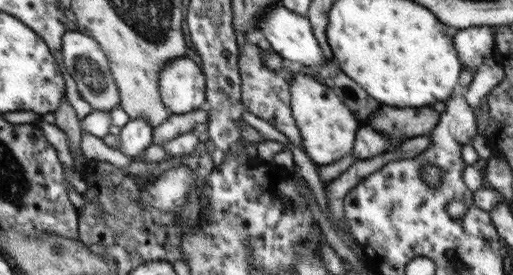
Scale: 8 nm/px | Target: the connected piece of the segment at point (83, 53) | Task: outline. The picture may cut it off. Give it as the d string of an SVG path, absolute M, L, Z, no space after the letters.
M74 28L67 30L61 40L61 51L68 74L74 79L79 94L89 102L93 109L111 112L120 102L119 90L114 83L106 55L100 45L91 37L78 32Z

